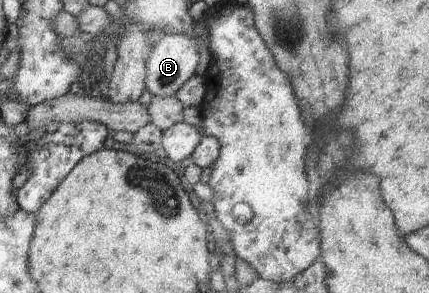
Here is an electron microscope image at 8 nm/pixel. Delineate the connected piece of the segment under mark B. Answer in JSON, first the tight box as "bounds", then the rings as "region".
{"bounds":[145,34,199,98],"region":[[[167,34],[152,47],[152,52],[147,58],[145,89],[152,96],[162,98],[175,96],[175,92],[182,85],[196,75],[198,68],[199,50],[197,42],[187,34]]]}

